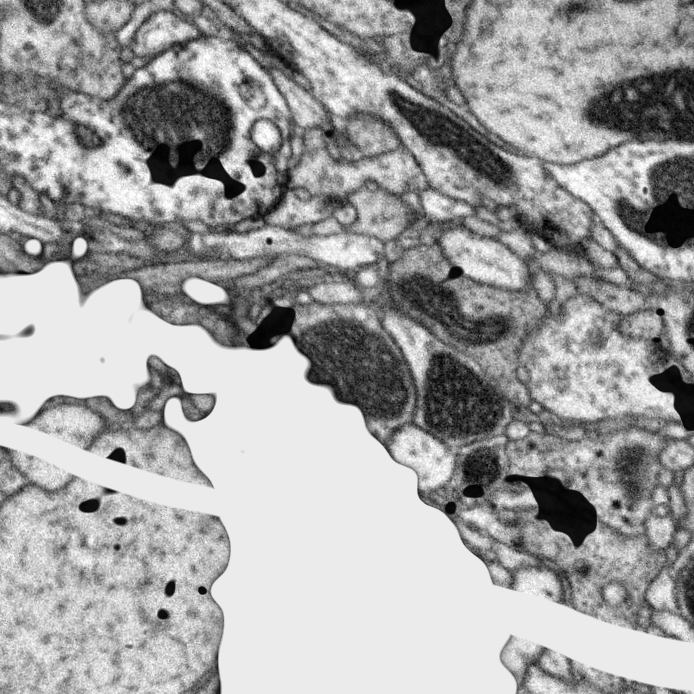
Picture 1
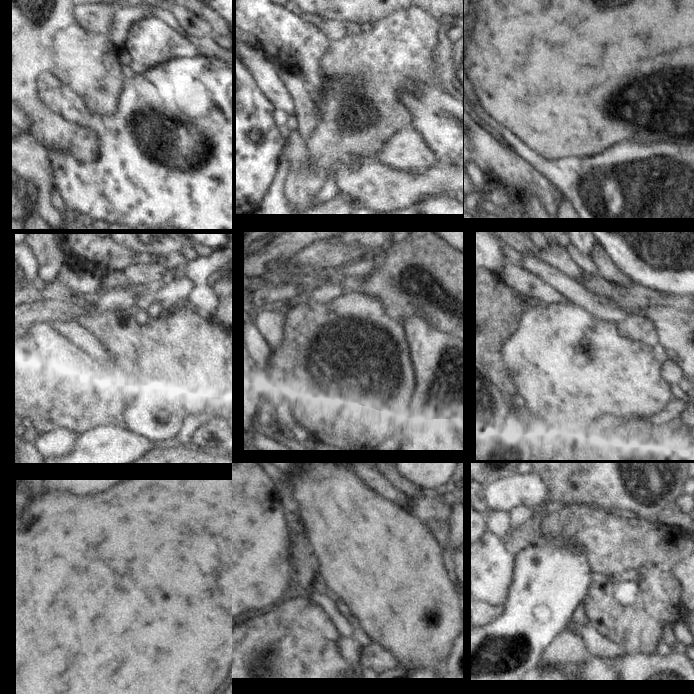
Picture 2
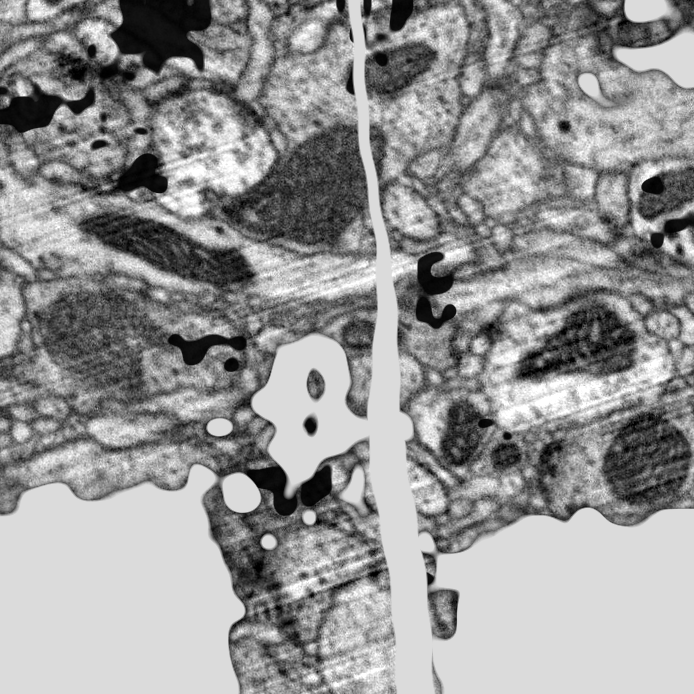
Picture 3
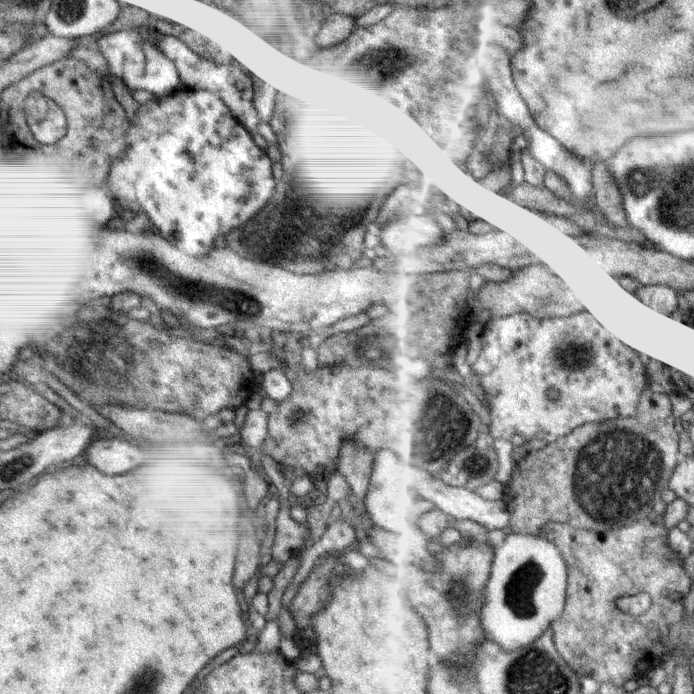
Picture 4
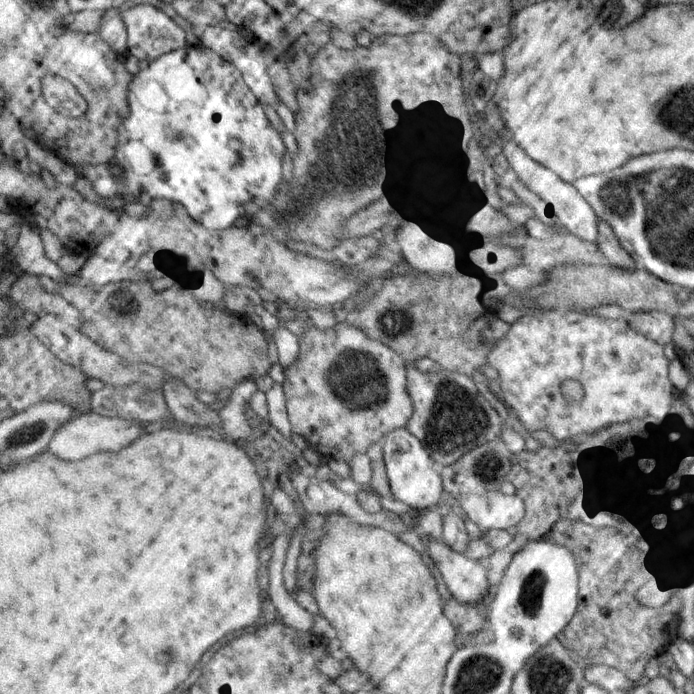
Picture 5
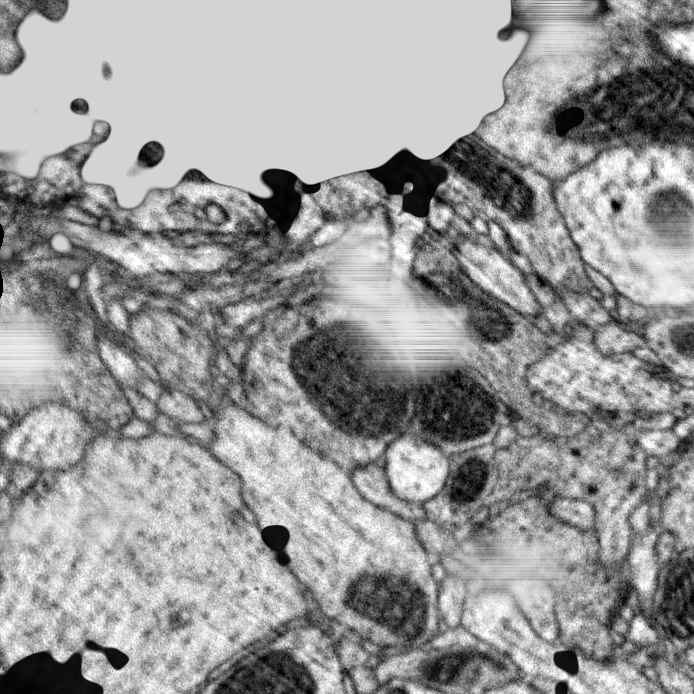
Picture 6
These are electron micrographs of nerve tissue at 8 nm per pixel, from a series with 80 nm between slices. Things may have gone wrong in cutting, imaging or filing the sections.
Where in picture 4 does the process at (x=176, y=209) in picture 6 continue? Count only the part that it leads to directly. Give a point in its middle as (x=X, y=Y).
(x=189, y=160)

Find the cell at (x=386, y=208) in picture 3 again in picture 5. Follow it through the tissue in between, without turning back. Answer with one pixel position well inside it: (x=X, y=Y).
(x=427, y=247)

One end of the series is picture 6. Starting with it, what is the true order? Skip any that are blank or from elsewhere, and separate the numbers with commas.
6, 1, 2, 5, 4, 3

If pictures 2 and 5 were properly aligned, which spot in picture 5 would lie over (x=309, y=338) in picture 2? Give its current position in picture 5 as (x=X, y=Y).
(x=312, y=350)

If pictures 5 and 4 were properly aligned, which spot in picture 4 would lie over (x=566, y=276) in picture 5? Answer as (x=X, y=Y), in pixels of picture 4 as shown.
(x=554, y=280)

